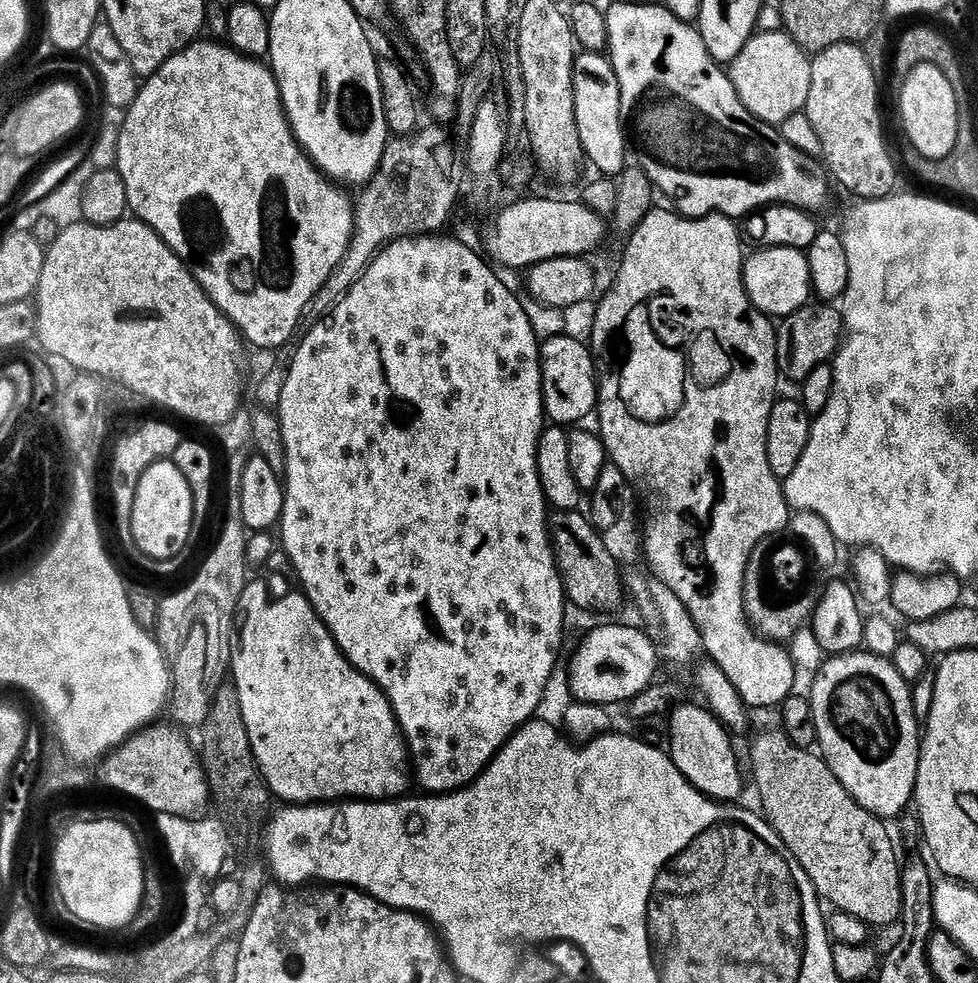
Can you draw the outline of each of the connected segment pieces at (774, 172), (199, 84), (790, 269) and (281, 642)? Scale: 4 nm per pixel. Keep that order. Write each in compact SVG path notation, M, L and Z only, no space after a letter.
M616 4L606 12L608 24L607 55L610 57L610 72L620 87L620 121L624 123L627 135L630 137L630 152L635 163L649 175L659 191L665 192L673 200L675 211L682 216L701 220L703 216L719 214L729 218L747 218L754 212L760 211L773 204L789 204L792 208L800 208L804 212L820 214L828 204L828 188L824 185L825 173L821 165L811 156L804 156L793 144L783 138L771 140L768 136L759 136L756 132L748 132L744 136L744 124L750 126L757 123L754 114L744 108L744 103L732 85L732 77L716 59L706 50L706 42L700 37L699 31L691 23L679 20L667 6L660 8L656 4Z
M201 42L193 43L191 46L179 52L176 56L171 56L158 71L155 76L149 76L139 85L139 92L136 100L123 113L124 124L119 125L120 137L117 142L116 165L115 167L122 174L122 178L126 182L126 194L128 195L128 207L139 219L148 224L154 231L161 236L166 242L166 246L170 246L170 250L174 250L174 254L180 259L184 265L192 272L192 277L195 278L204 288L205 294L210 297L220 307L221 312L236 325L236 331L240 333L245 341L248 340L256 348L270 348L270 350L280 349L285 343L292 340L297 335L300 327L300 322L305 316L307 310L311 307L313 300L320 290L326 286L326 282L335 274L336 269L342 263L343 258L348 253L348 248L351 246L352 235L355 230L356 208L354 200L347 196L343 187L337 186L333 181L329 180L311 160L308 159L304 149L300 143L296 141L296 135L292 132L292 127L288 125L288 115L284 112L284 103L280 97L280 87L276 81L276 76L272 73L271 67L267 63L261 62L256 58L249 58L240 55L239 52L231 47L225 46L220 42L209 42L210 44L200 44Z
M760 248L751 253L744 262L744 285L753 308L769 318L792 316L814 296L808 257L798 248Z
M254 579L245 586L238 605L239 611L244 616L244 625L240 628L240 641L236 644L236 653L232 656L231 683L235 685L238 701L242 706L242 717L246 724L253 757L259 768L261 778L267 784L271 795L277 801L288 806L315 806L329 802L347 802L350 800L366 800L375 802L378 800L396 800L403 797L408 788L408 776L410 780L410 753L406 747L406 741L401 733L400 726L396 722L396 716L392 712L390 702L384 697L384 692L364 676L358 669L344 657L344 653L332 637L332 631L320 620L320 615L312 609L308 597L303 594L297 596L284 596L281 600L272 600L268 604L268 588L262 581Z

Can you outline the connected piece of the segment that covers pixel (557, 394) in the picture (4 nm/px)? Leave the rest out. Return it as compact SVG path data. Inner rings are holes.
M565 334L543 341L540 346L540 373L542 374L542 394L544 414L553 425L579 425L580 420L598 408L598 381L596 362L592 358L591 347Z

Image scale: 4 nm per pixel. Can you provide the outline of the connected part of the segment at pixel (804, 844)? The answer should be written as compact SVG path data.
M783 731L766 732L752 744L752 776L756 779L756 788L760 791L762 815L772 829L782 838L784 845L798 858L802 870L816 887L817 897L821 901L829 900L837 912L854 914L864 924L873 929L884 928L901 919L902 890L900 874L902 862L896 858L896 848L892 845L892 836L881 817L867 812L858 801L834 778L834 770L824 761L824 757L811 749L798 747Z

